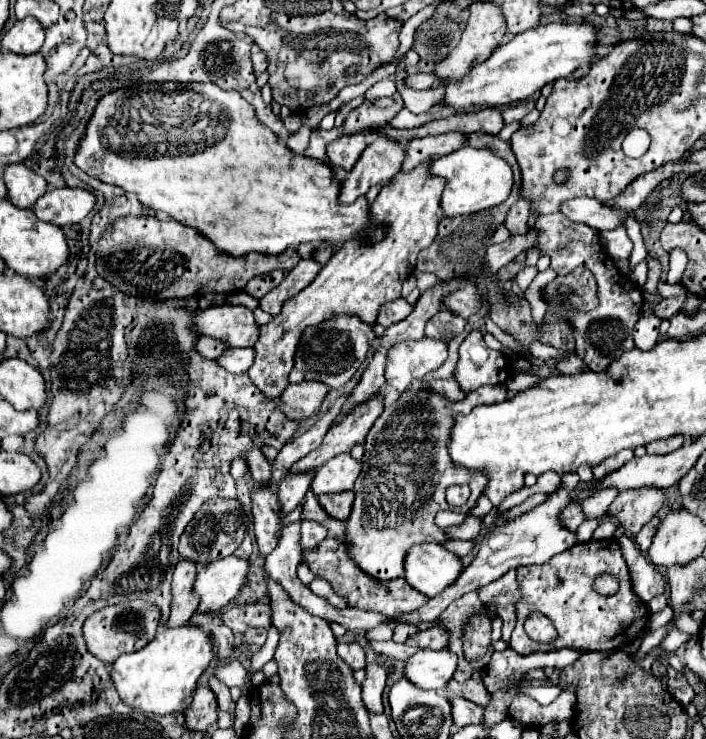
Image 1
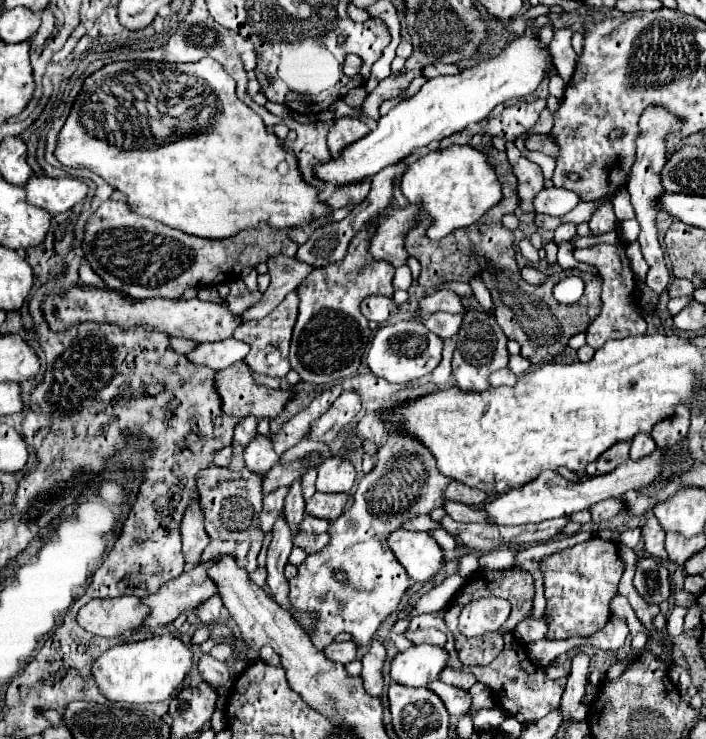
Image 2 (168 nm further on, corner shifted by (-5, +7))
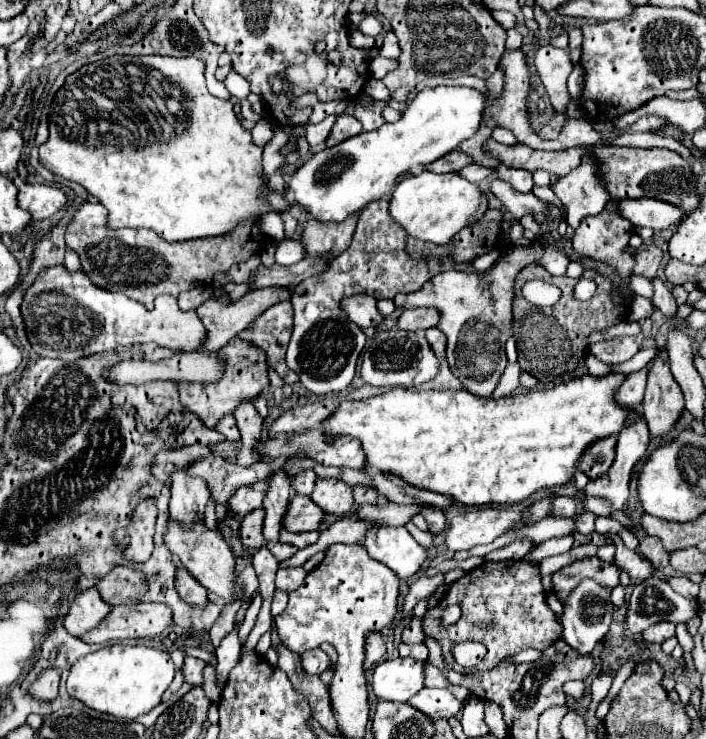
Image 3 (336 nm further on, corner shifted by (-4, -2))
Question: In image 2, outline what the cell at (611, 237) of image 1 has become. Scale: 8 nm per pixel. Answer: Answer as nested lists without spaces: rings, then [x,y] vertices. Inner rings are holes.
[[[624,220],[618,224],[618,238],[620,240],[626,240],[626,244],[634,242],[640,234],[640,226],[636,220]]]

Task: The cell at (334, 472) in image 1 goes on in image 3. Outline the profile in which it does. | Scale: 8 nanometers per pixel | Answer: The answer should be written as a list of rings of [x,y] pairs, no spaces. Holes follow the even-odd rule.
[[[317,479],[311,499],[325,511],[335,515],[347,515],[353,505],[353,491],[349,485],[337,479]]]

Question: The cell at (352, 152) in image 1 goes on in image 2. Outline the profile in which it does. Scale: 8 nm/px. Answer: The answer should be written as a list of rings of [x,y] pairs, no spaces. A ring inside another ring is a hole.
[[[346,116],[346,118],[338,118],[330,132],[328,132],[328,148],[330,148],[330,154],[338,154],[342,152],[342,148],[346,144],[350,144],[350,140],[358,140],[362,136],[366,136],[370,128],[366,126],[364,120],[360,118],[354,118],[354,116]]]

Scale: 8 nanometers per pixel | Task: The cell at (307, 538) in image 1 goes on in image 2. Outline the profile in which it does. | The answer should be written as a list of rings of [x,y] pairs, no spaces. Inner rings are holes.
[[[304,516],[300,522],[300,530],[306,534],[320,534],[320,532],[326,532],[326,528],[328,528],[328,522],[318,520],[314,516]]]

